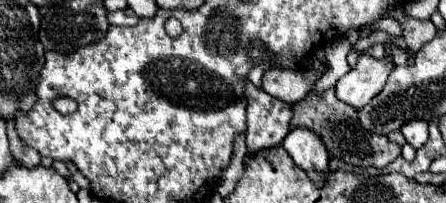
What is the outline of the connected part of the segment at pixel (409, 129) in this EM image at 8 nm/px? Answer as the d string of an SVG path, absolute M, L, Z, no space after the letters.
M410 120L400 130L406 136L406 142L414 146L416 150L422 148L428 140L428 122L426 120Z

